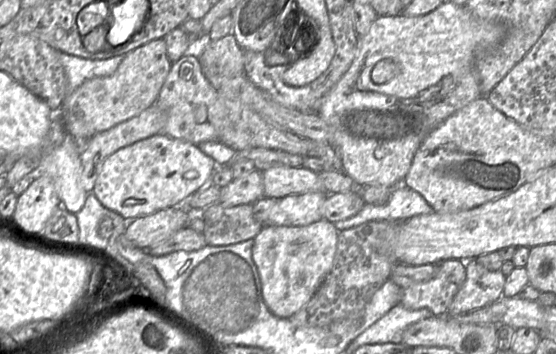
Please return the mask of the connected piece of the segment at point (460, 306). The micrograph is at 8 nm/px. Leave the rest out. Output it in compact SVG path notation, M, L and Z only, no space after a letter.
M476 259L465 262L466 280L448 308L449 316L489 306L503 296L506 276L501 270L488 270Z

